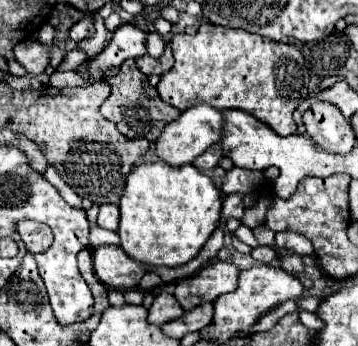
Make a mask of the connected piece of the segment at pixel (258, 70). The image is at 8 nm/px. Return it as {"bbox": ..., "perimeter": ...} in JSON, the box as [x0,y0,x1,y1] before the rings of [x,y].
{"bbox":[156,24,310,136],"perimeter":[[[200,24],[194,36],[174,34],[170,46],[174,52],[174,66],[156,86],[164,102],[180,112],[198,102],[206,102],[220,110],[238,108],[256,116],[280,136],[296,134],[292,114],[298,104],[308,98],[310,80],[304,58],[296,46],[214,24]]]}

